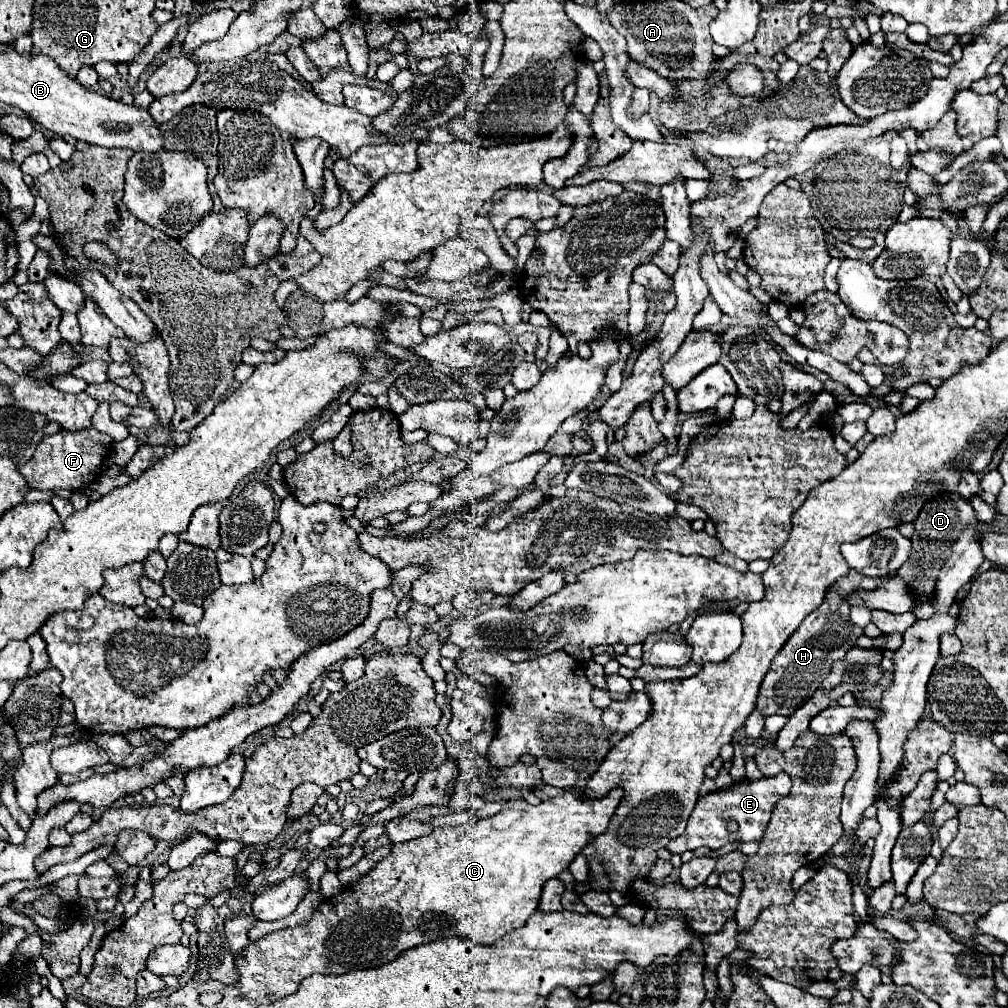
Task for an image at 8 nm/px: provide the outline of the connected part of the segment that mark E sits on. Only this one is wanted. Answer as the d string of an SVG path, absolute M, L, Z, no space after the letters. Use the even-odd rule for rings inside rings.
M782 772L782 774L772 776L772 778L762 778L756 782L742 782L742 784L734 784L730 788L724 788L724 790L714 790L706 796L700 796L690 818L688 818L684 834L674 838L666 848L670 852L682 854L682 852L694 850L698 846L708 846L710 850L718 850L734 840L740 840L740 842L760 840L768 822L770 822L772 806L780 798L788 796L788 792L790 792L790 780L788 780L788 774ZM730 822L738 824L736 832L728 830Z

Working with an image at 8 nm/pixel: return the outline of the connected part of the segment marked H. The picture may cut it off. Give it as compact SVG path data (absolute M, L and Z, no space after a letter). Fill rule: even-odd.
M850 570L848 576L844 576L844 580L846 584L834 584L828 588L822 606L816 608L800 624L800 628L786 640L778 656L772 660L772 666L760 684L756 700L756 710L760 710L764 718L770 714L792 716L792 712L796 712L796 708L800 708L820 688L822 680L830 674L832 662L842 660L846 652L852 646L856 646L856 640L862 636L862 628L850 622L850 606L846 606L846 602L840 598L840 592L850 594L856 588L874 588L876 580L870 580L856 570Z

